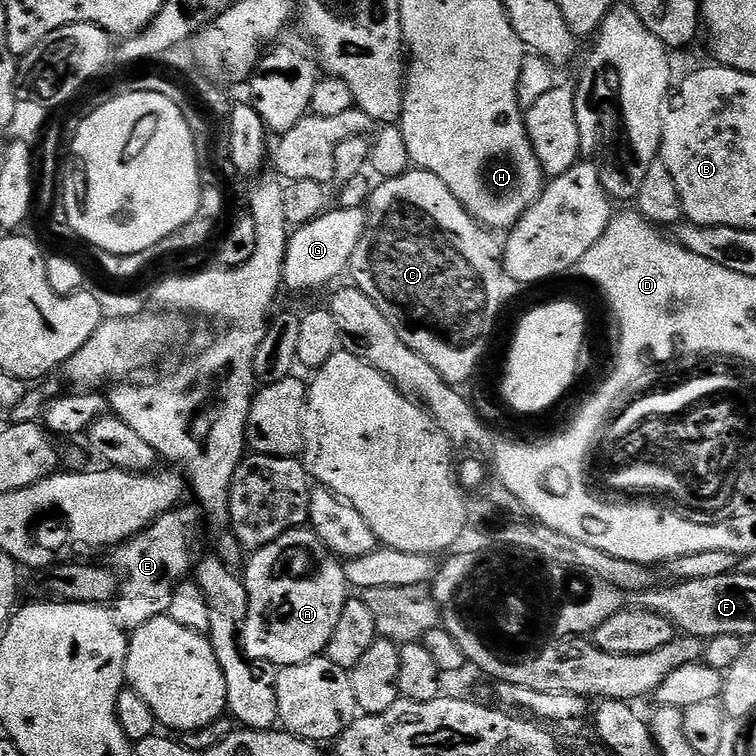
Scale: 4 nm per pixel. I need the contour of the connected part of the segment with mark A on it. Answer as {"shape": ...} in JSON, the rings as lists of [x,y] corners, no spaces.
{"shape":[[[305,526],[303,528],[292,528],[286,534],[282,534],[282,538],[270,542],[265,548],[255,549],[249,556],[252,557],[248,560],[248,569],[242,572],[242,579],[246,586],[246,594],[248,595],[248,617],[242,625],[242,647],[245,656],[250,660],[265,660],[276,665],[277,669],[281,669],[289,668],[295,664],[301,664],[321,655],[328,647],[330,634],[334,634],[334,626],[338,626],[338,614],[342,614],[342,606],[350,598],[350,589],[346,582],[344,566],[338,559],[336,553],[330,551],[325,546],[322,538],[318,538],[318,534],[312,531],[311,527]]]}

